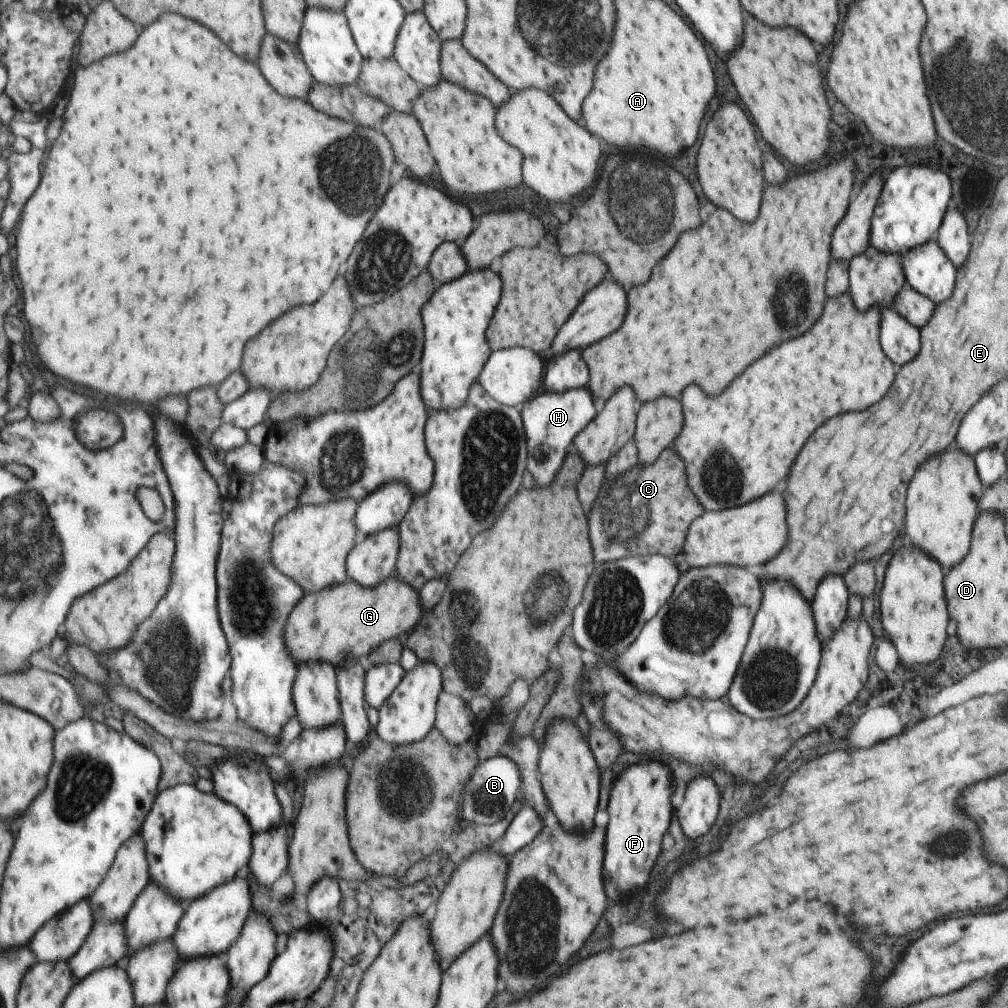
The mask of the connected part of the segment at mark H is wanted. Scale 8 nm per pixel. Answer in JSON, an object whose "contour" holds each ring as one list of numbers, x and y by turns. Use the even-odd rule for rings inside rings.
{"contour":[[587,387,569,388,565,392,543,392,535,396,521,408,524,419,525,440,528,441,529,474,535,480,535,486,545,488,555,480,557,472,563,466,565,450,577,432,581,432,587,422,595,418,593,396]]}

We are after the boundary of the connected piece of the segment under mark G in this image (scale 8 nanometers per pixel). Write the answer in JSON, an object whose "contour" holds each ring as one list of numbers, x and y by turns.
{"contour":[[389,576,380,584,363,588,353,580,311,592,293,609,285,627,285,642,297,665,305,662,331,662,341,667,345,660,369,655,385,640,410,632,422,616,420,593,399,578]]}

